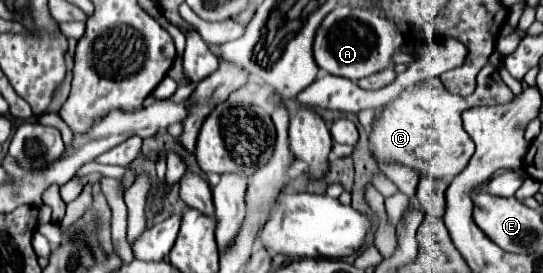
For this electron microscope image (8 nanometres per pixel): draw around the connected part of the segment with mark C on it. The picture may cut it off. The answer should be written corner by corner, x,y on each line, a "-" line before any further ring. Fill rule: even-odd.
485,65
477,75
477,87
471,95
461,97
443,89
439,77
427,79
423,83
405,87
395,99
383,105
377,121
369,131
369,149
373,159
383,163
401,163
413,171
431,177
439,177
451,183
457,173
461,173
475,153
471,137
465,133
461,123
461,113
477,105
499,105
513,99
511,89
503,83
499,71
493,65

